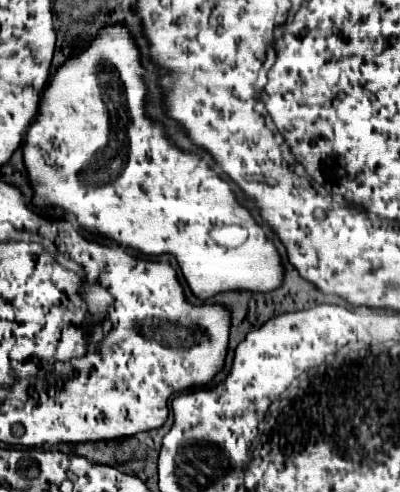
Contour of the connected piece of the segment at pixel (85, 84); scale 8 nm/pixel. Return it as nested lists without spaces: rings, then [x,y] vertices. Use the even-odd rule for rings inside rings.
[[[125,23],[101,27],[87,49],[57,67],[41,92],[39,111],[25,131],[21,149],[27,179],[33,189],[31,203],[39,209],[53,207],[51,203],[55,203],[53,209],[75,215],[83,229],[89,227],[85,231],[111,239],[117,245],[123,243],[121,247],[131,247],[143,255],[175,255],[191,293],[201,301],[229,291],[227,287],[231,287],[231,291],[251,293],[279,289],[285,269],[275,243],[267,237],[265,229],[255,223],[251,211],[239,203],[231,183],[219,177],[203,157],[177,147],[167,131],[147,115],[144,109],[147,97],[149,87],[141,51],[131,37],[131,29]],[[235,227],[243,229],[245,235],[233,235]]]

